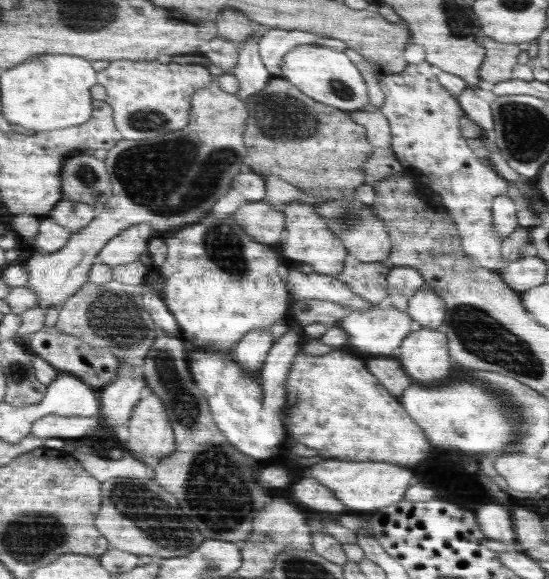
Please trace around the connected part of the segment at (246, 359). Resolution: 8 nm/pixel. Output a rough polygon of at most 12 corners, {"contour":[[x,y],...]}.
{"contour":[[269,329],[250,330],[234,358],[259,374],[273,343]]}

